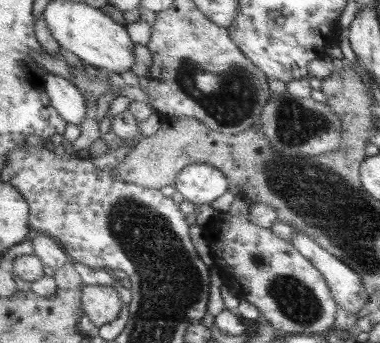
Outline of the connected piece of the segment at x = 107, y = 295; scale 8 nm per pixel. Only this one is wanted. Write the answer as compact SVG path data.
M84 285L84 311L98 327L118 319L122 311L122 299L112 286Z

